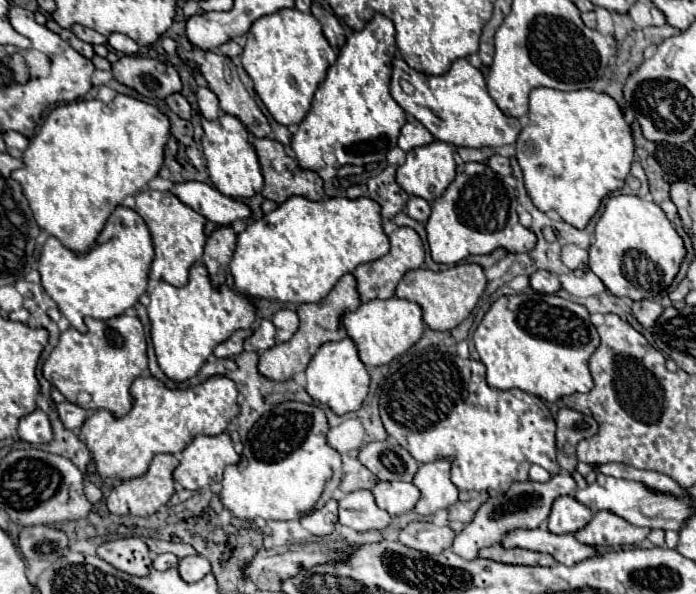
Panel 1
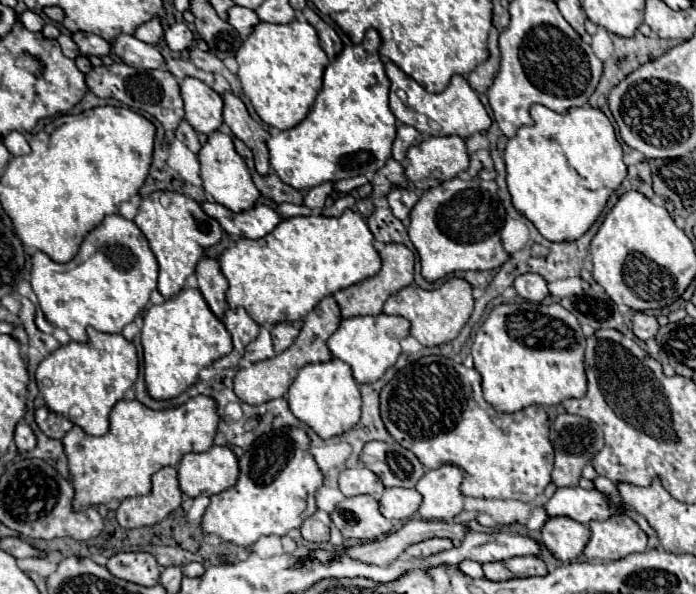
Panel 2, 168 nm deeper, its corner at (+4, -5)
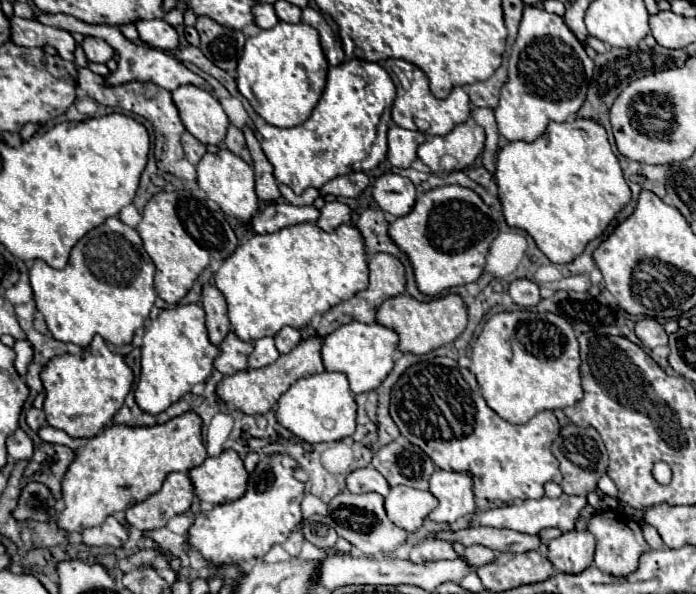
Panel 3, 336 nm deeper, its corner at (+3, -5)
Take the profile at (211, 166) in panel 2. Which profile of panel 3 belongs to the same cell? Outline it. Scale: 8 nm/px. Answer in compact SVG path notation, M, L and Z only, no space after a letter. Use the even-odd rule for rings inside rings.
M219 149L217 153L205 153L197 165L197 183L207 193L211 201L215 201L223 213L237 217L237 219L251 219L257 213L257 193L255 193L255 175L253 169L241 159L235 157L229 149Z

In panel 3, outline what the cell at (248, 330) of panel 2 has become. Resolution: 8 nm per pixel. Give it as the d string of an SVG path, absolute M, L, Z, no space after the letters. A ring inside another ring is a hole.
M229 331L227 337L223 339L223 343L219 345L219 349L221 349L221 353L213 365L223 375L231 375L241 369L247 369L247 357L253 351L253 343L241 341L233 331Z

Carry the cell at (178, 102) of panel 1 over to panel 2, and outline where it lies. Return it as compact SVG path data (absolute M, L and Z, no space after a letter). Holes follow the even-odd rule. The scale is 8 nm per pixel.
M182 121L180 127L178 127L178 133L176 133L176 139L182 141L192 153L198 153L200 151L200 141L198 141L198 133L192 129L192 125L188 121Z

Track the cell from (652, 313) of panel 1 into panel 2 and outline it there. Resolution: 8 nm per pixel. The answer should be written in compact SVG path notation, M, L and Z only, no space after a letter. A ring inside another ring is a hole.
M634 313L632 317L632 325L634 325L634 335L640 339L640 341L648 341L648 339L654 339L660 325L656 321L654 315L646 315L646 313Z

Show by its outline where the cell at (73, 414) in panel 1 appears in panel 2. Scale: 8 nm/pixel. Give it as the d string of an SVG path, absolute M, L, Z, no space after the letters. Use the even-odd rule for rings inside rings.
M46 407L36 409L34 421L36 421L36 425L40 427L40 431L42 431L44 435L48 435L50 439L62 439L62 437L66 435L66 431L72 429L72 423L70 423L70 421L66 421L64 417L60 417L60 415L48 411Z

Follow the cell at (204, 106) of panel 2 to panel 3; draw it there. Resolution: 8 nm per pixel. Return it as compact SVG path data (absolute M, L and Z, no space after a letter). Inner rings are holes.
M181 85L173 91L173 101L181 113L185 129L205 145L219 145L225 139L229 117L207 89Z

